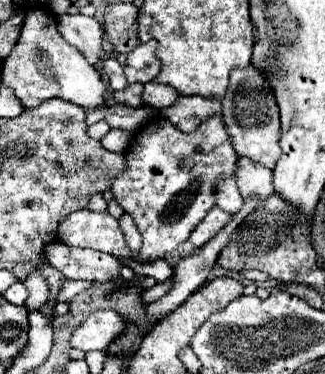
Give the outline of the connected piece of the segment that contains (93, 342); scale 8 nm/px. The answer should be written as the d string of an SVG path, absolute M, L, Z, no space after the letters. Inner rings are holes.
M96 310L74 330L70 346L78 350L106 350L124 332L124 320L114 310Z

